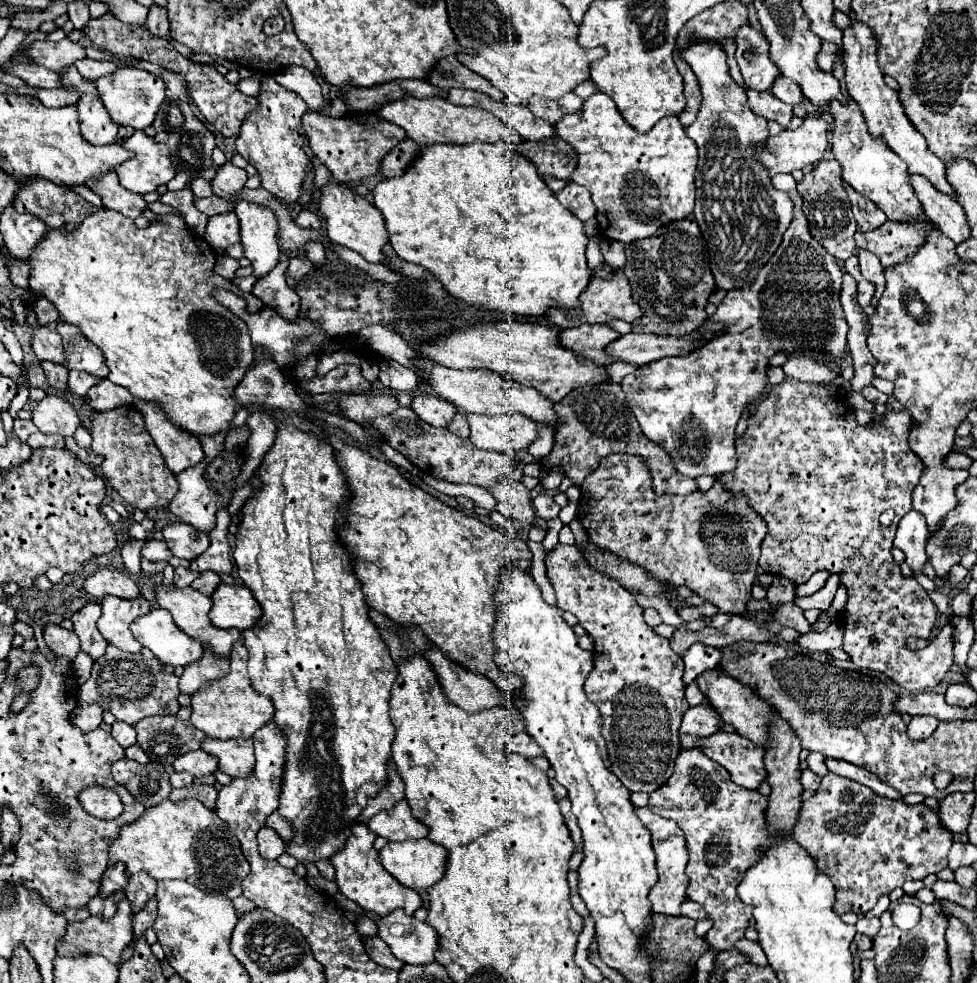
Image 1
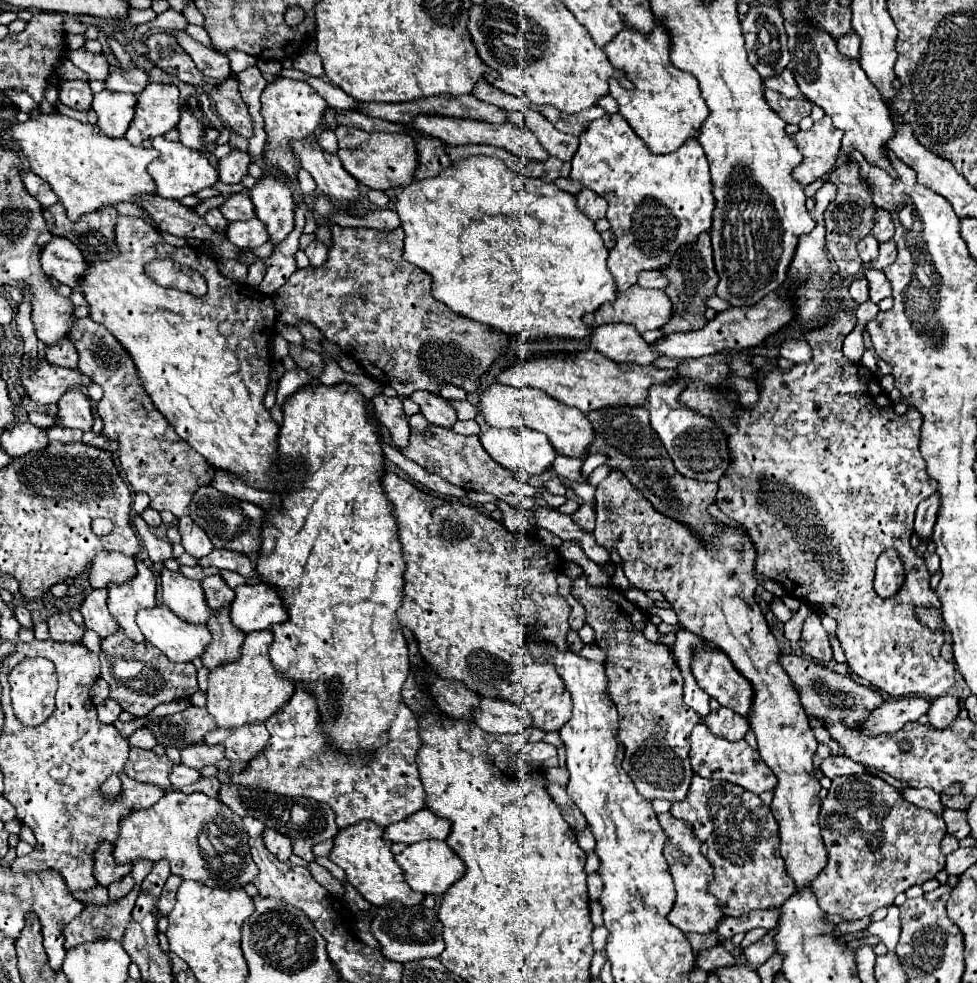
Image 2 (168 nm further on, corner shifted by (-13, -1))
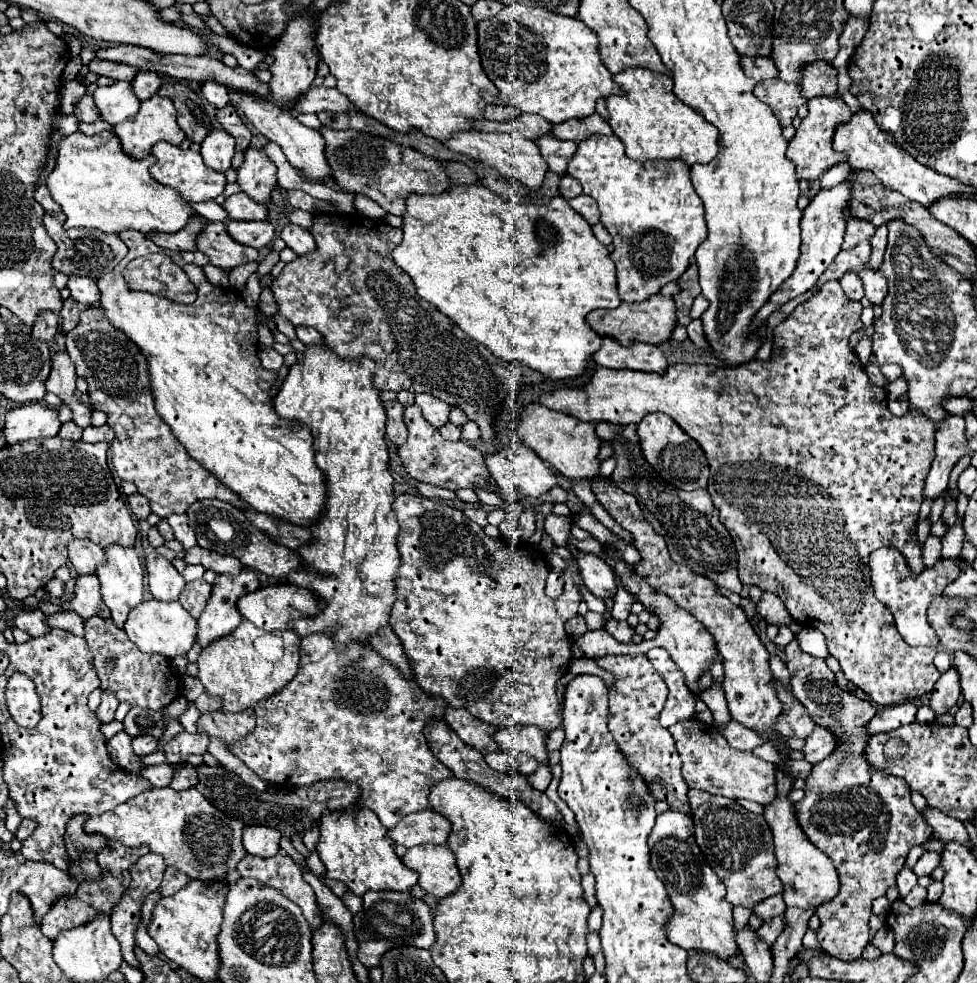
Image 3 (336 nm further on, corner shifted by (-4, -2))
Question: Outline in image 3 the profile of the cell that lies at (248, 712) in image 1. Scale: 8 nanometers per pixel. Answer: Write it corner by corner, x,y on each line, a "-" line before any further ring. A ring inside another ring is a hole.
242,621
232,635
222,637
202,649
198,657
198,679
210,697
220,699
220,711
240,713
276,695
298,671
300,639
292,631
264,633
250,621

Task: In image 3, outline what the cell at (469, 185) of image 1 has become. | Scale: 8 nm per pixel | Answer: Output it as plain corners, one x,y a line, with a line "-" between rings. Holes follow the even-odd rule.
478,183
454,185
440,195
410,193
402,219
404,237
392,259
412,277
422,299
436,305
496,357
532,367
554,381
578,377
586,369
588,357
602,343
602,337
588,327
586,315
598,307
614,309
620,299
606,247
564,197
552,197
548,205
512,203

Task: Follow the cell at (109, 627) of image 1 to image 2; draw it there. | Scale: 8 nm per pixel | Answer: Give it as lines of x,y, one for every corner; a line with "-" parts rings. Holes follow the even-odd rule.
137,560
137,574
133,576
133,580
127,580
123,584
109,584
107,588
109,612
115,616
117,624
125,630
131,640
143,642
145,638
135,624
135,616
141,608
155,606
157,582
153,572
143,564
143,560

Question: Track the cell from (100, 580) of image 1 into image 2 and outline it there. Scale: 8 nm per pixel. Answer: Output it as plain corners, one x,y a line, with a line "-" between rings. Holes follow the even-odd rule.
99,552
89,570
89,584
93,588
105,588
111,582
125,582
135,576
135,560
129,556
121,556
117,552

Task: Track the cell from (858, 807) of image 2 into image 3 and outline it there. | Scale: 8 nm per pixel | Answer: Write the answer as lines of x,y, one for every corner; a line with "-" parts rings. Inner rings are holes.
794,637
784,647
784,655
786,655
786,665
788,665
788,671
792,677
790,683
792,683
794,697
808,709
808,715
812,717
812,721
816,725
824,725
840,737
838,751
812,767
812,775
806,779
806,787
804,787
806,795
802,801
796,803
796,815
798,815
798,823
800,823
802,831
806,833
806,837
832,859
832,863
838,871
838,877
840,877
838,895
832,901
828,901
816,909
816,915
820,919
820,931
818,931
820,947
828,955
838,957
842,961
856,961
856,959
860,959
864,947
870,943
868,911
870,911
872,901
876,897
882,897
888,887
896,885
896,875
902,871
908,851
914,845
920,845
926,839
930,839
932,827
924,821
924,817
916,811
914,803
910,801
910,789
908,789
906,781
870,767
862,757
862,751
868,743
868,735
864,733
862,725
874,717
876,707
872,707
870,701
862,701
854,695
846,693
844,689
840,689
836,685
834,673
828,669
826,661
804,653
798,645
798,637

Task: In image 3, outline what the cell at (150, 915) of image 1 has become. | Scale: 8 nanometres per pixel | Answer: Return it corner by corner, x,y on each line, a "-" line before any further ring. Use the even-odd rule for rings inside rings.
168,867
166,873
164,873
164,879
162,879
160,887
158,887
158,893
160,893
162,897
174,895
174,893
176,893
178,889
182,889
188,881
190,881
190,879
188,879
186,873
182,873
182,871
174,869
174,867

